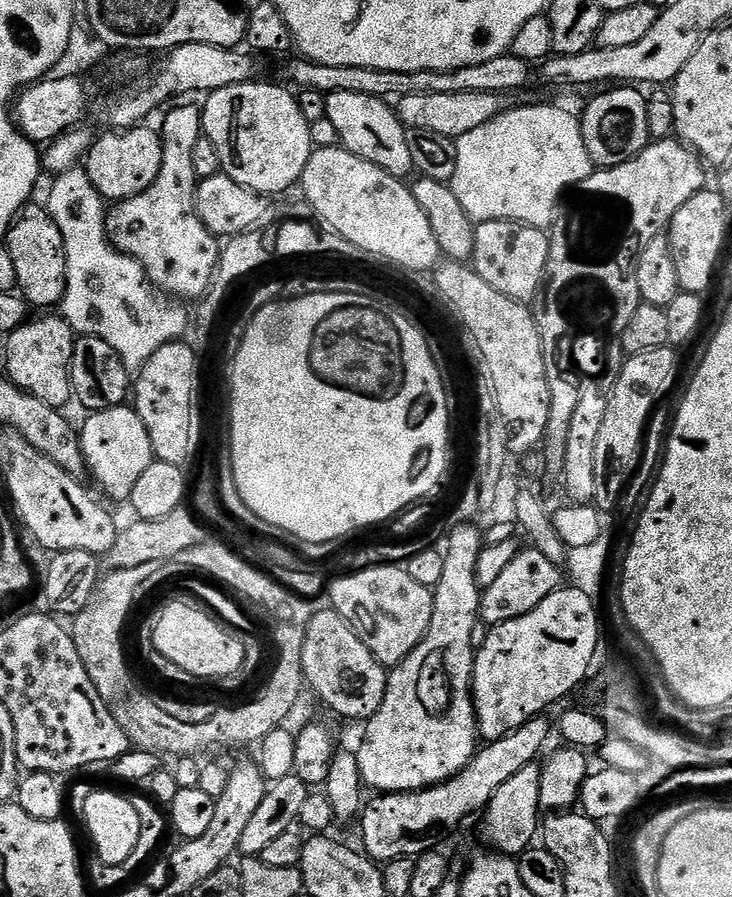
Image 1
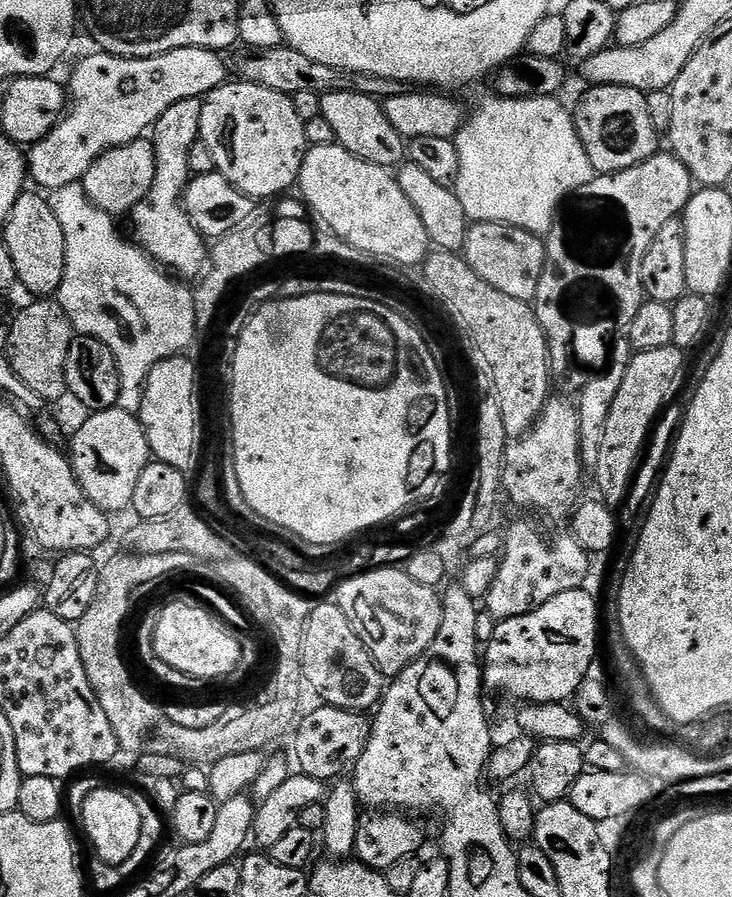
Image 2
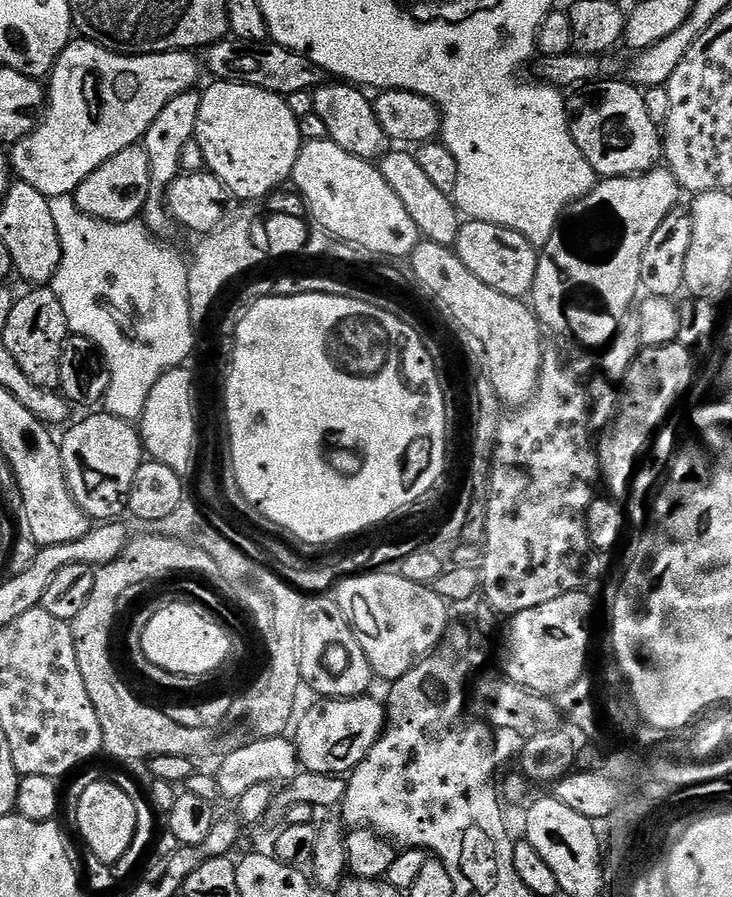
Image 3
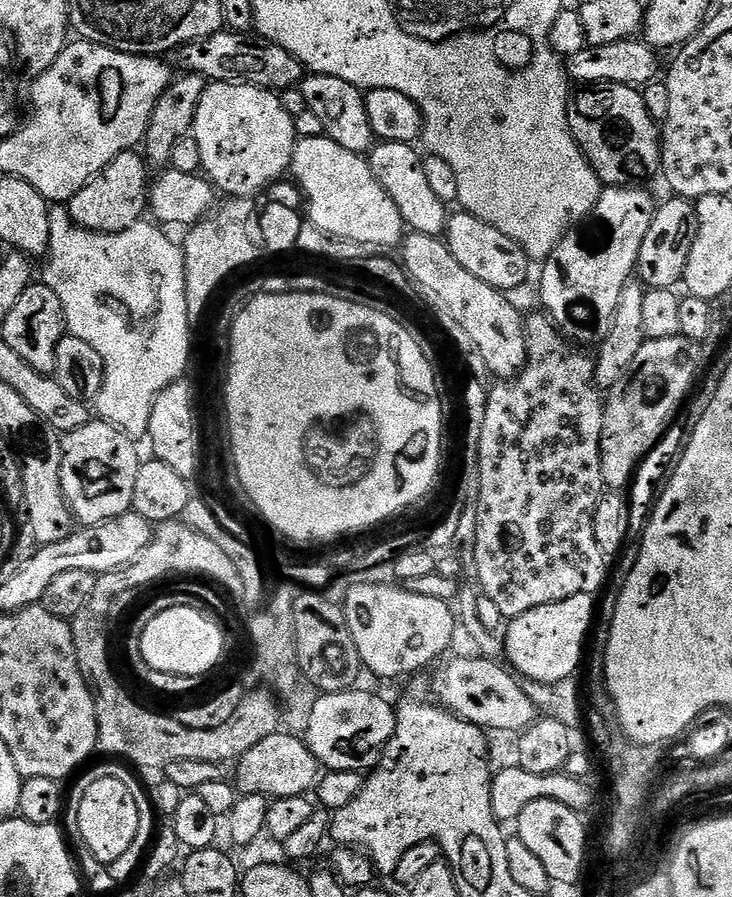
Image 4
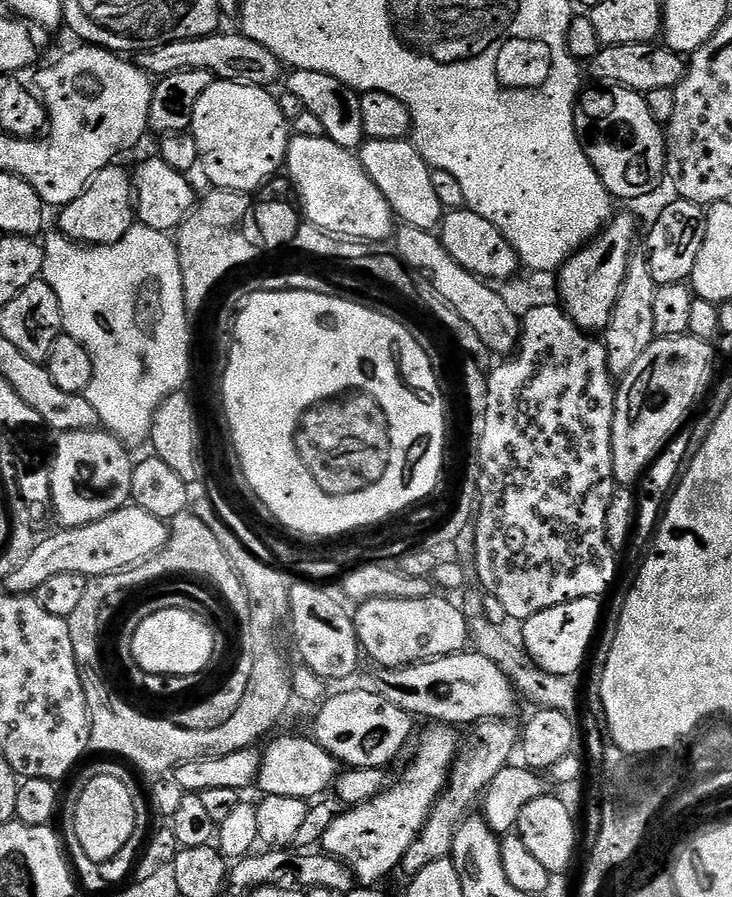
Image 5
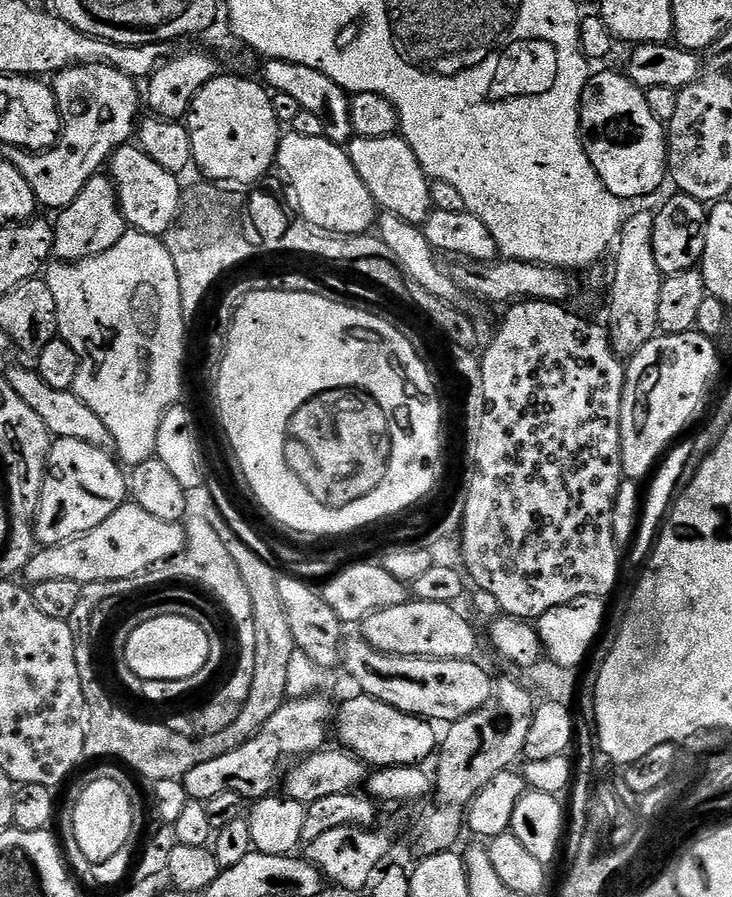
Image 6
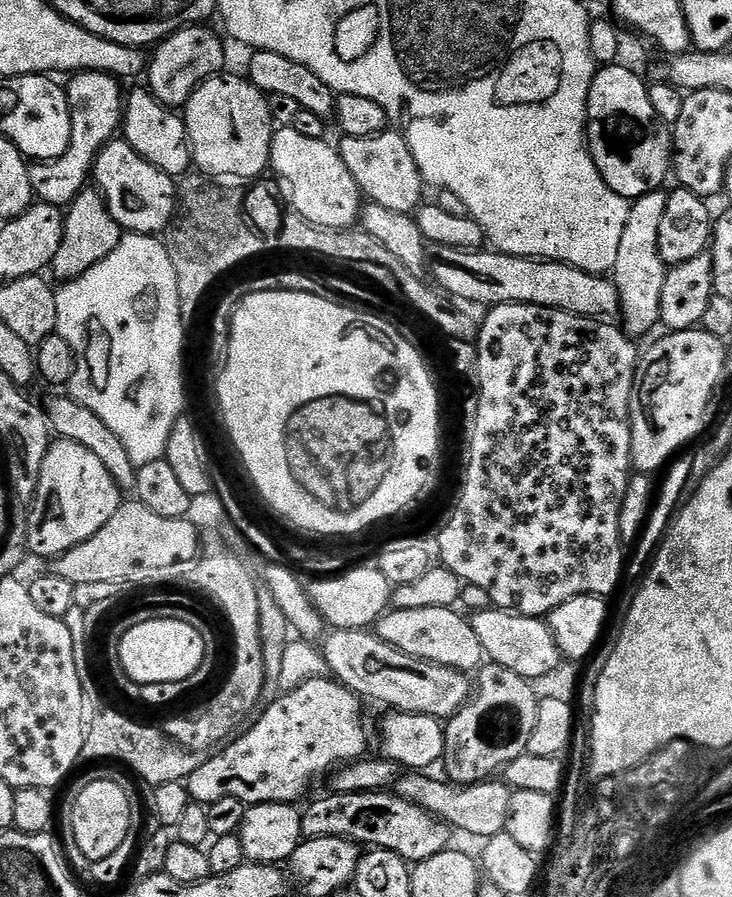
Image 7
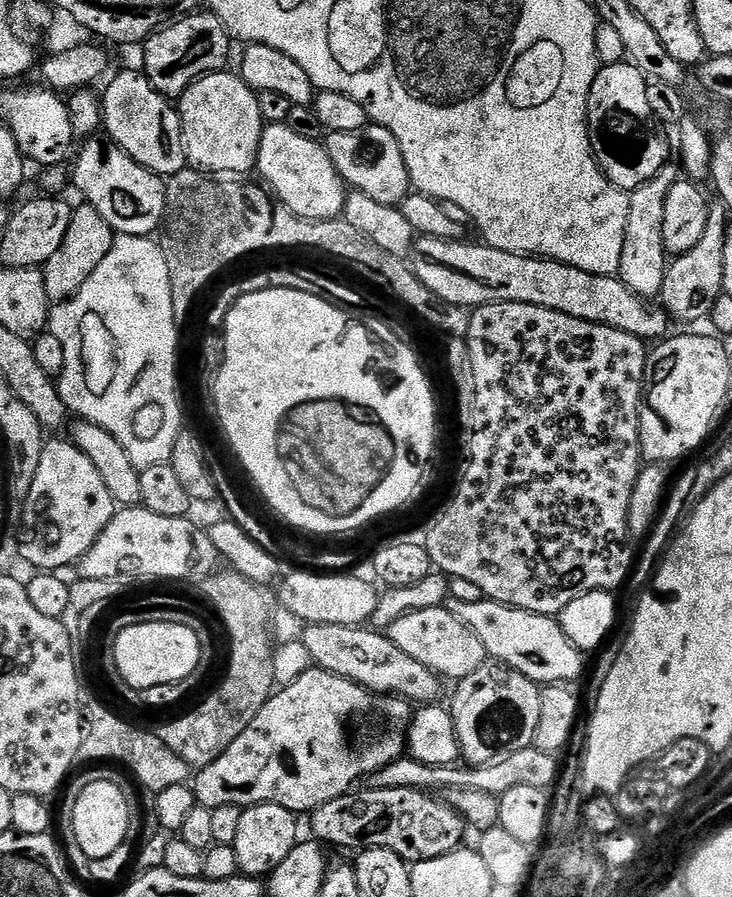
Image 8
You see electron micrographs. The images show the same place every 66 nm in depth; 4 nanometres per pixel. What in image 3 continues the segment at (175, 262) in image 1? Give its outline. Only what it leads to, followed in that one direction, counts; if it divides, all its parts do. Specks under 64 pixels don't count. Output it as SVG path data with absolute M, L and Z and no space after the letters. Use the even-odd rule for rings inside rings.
M193 90L178 94L178 98L166 102L166 110L162 110L162 114L158 114L158 118L154 118L154 122L144 135L142 143L146 154L150 154L152 189L148 195L148 204L142 213L142 220L153 233L160 234L160 231L170 224L170 213L166 207L166 193L168 187L176 181L177 176L181 175L182 149L186 147L186 142L190 142L195 137L200 97L201 93Z

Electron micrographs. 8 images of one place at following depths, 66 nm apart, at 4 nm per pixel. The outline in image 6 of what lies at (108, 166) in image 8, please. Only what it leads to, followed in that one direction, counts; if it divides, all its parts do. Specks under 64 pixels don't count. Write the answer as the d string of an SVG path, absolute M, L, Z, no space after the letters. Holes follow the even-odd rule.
M129 142L112 155L110 175L116 185L124 219L135 231L163 237L172 229L182 203L181 177L177 173L162 170L162 166L158 166L158 162L154 162L154 158L150 158L143 148Z

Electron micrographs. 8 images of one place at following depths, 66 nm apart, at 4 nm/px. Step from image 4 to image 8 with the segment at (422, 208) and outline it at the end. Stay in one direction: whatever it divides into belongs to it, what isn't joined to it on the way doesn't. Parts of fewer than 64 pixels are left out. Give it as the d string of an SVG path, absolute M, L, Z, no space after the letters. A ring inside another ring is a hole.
M369 123L362 130L354 130L354 134L329 132L326 147L330 162L334 162L349 189L367 194L374 198L374 202L397 206L403 204L410 194L412 179L406 170L406 158L402 158L402 146L398 146L398 138L394 138L394 134L390 134L390 130L382 125Z

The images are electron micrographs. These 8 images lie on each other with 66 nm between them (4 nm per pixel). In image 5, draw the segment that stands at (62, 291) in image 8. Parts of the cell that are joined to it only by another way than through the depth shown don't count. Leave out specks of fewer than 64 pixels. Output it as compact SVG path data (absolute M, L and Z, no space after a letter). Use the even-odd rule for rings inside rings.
M120 162L107 164L74 198L74 202L59 209L59 231L76 241L77 244L117 244L126 238L128 231L134 227L136 214L136 190L134 176L120 165Z

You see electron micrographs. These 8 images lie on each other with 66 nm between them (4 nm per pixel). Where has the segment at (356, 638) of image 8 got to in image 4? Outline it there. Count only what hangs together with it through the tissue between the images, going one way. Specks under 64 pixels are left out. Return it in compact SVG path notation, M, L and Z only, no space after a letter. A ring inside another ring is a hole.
M492 658L479 659L450 661L432 684L435 703L447 712L453 712L459 720L477 724L492 734L524 732L538 719L538 713L534 702L526 698L523 683L503 663L496 664L500 662Z

